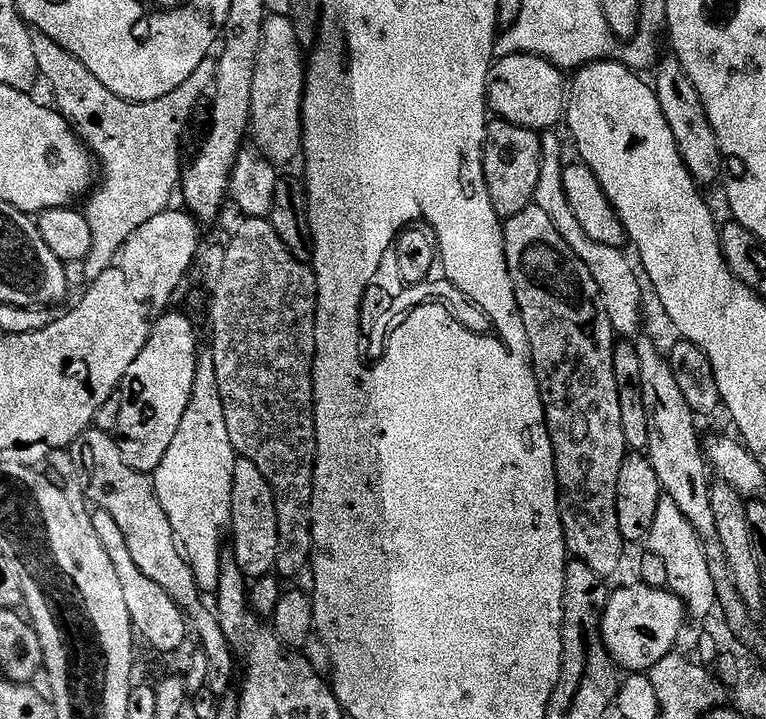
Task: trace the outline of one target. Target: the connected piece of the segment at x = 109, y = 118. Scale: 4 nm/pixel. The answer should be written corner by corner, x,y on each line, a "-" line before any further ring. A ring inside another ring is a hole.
38,31
32,32
34,42
34,58
38,58
38,70
40,71
43,83
48,83
52,87
52,92
56,95
55,107
61,116
68,121
76,130
76,135
88,145
89,152
97,161
104,163
104,188
97,187
95,191
87,197
86,215
90,222
90,234
92,235
92,245
87,260
83,261
82,268
88,275
89,281
97,280
111,264
116,261
116,255
124,249
124,243
138,230
138,226
146,226
150,218
158,214
169,211
172,195
177,195
178,185
182,180
182,167
180,168
180,139
184,136
184,127
188,124
188,119
196,112
196,107
200,104
200,99
204,95
207,97
213,91
216,82
216,60
209,58
203,60
170,94
166,94
157,100
147,100
144,104
138,104
134,100
123,100
118,98
70,50
62,50
58,42
46,38
46,34

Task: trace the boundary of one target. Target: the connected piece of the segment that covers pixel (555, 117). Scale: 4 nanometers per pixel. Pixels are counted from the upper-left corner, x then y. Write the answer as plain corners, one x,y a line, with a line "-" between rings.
514,53
499,57
488,76
488,107
499,119
533,130
552,130
566,116
566,76
541,56

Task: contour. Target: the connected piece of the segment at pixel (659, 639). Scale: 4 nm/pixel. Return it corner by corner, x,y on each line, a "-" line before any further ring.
635,582
629,588
620,588
608,597
608,606
604,611
604,622
600,629
604,635
604,644
612,659
625,673
644,674
662,658
673,655
676,639
684,628
686,609
684,603
667,587
651,588
641,582

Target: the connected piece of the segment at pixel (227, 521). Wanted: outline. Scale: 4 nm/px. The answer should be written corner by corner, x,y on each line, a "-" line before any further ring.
197,371
192,397
186,414
182,414
182,426
178,426
166,458
162,458
150,479
162,510
166,510
166,518
170,518
176,543
194,574
194,582
201,593
215,594
220,557
226,548
226,533
232,526
232,487
238,453
230,442
230,430
226,430
218,378
215,371
207,371

